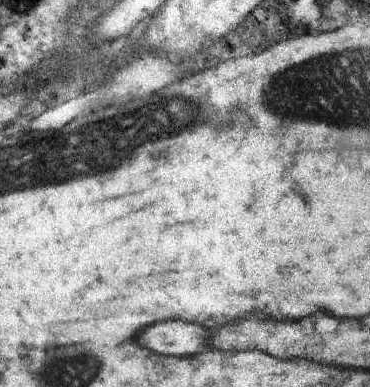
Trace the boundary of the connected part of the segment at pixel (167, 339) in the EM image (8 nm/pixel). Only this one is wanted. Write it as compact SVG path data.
M155 322L145 326L141 334L137 334L137 342L157 354L165 356L191 356L199 352L199 348L207 340L207 330L197 324L187 322Z

